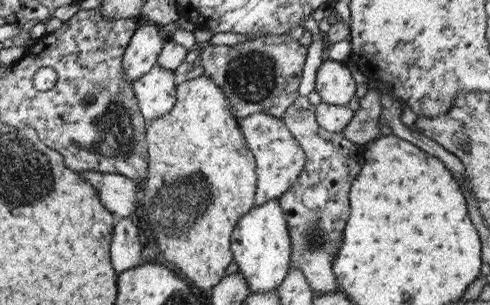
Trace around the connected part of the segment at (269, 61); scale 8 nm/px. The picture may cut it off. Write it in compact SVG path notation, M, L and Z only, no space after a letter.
M271 34L251 38L233 46L209 45L203 48L197 57L196 65L203 69L202 75L209 77L223 93L223 98L231 105L235 120L247 117L252 113L267 113L271 117L280 118L281 114L298 97L299 79L306 57L306 47L300 45L289 34Z

